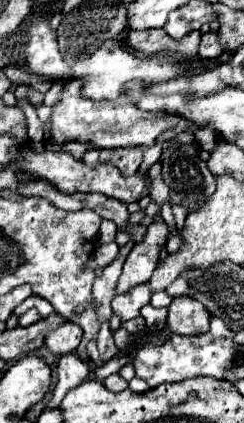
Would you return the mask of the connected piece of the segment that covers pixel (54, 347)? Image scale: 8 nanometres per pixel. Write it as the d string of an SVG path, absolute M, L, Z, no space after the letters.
M67 321L67 323L61 323L59 327L55 327L55 331L51 331L45 339L45 345L51 353L55 355L65 355L65 353L73 353L81 341L81 327Z

